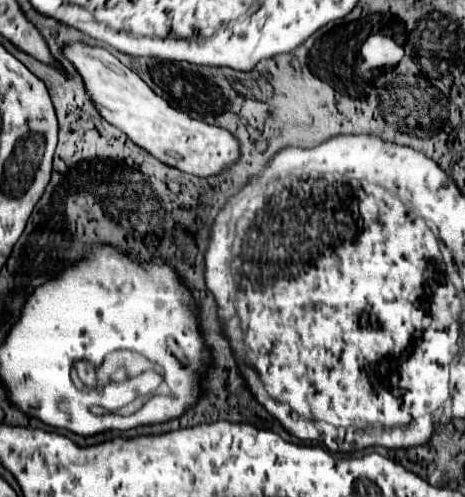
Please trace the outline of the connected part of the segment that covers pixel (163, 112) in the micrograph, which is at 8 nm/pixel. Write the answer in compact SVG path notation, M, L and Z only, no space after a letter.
M73 43L65 47L65 55L77 67L85 79L85 87L91 93L99 113L115 123L133 143L147 149L161 163L175 167L183 173L209 179L217 177L221 171L233 167L241 157L239 139L223 127L215 127L171 107L165 99L153 93L137 73L119 63L107 49L89 47L83 43Z

